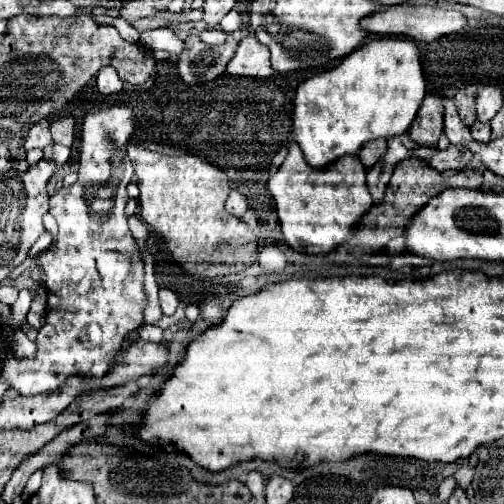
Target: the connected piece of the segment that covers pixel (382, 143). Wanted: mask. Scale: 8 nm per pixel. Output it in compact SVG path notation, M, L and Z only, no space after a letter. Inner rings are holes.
M374 140L360 150L358 158L366 168L372 168L384 156L384 152L386 152L386 140Z

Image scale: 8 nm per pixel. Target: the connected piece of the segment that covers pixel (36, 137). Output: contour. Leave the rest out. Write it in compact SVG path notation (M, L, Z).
M42 120L38 124L34 124L26 136L26 144L24 148L26 150L32 150L32 148L46 148L52 144L52 136L50 136L50 122L48 120Z

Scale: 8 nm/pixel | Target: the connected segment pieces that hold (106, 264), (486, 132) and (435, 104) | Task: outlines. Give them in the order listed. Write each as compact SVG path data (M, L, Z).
M104 252L100 256L98 270L106 282L122 282L130 272L130 260L120 252Z
M474 122L474 126L472 126L472 138L474 138L476 142L480 142L480 144L490 142L490 138L492 138L490 126L488 126L488 124L482 124L482 122Z
M432 94L432 96L426 96L426 100L422 102L418 116L414 118L408 132L418 146L424 146L424 148L436 146L442 134L442 100L444 98Z

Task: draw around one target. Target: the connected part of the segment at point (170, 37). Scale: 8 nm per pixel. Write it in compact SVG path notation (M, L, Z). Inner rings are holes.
M158 28L140 34L140 44L146 44L150 50L166 50L172 56L180 56L184 40L172 28Z

